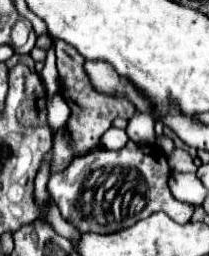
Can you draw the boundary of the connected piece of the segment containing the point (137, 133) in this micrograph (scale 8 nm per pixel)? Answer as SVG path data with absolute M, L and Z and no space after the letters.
M136 113L128 121L126 133L128 133L130 141L134 141L138 145L142 145L142 143L152 145L156 141L156 135L154 135L154 119L148 113Z

